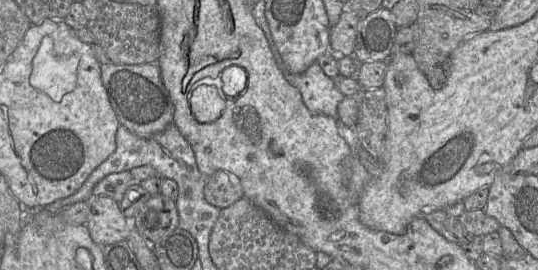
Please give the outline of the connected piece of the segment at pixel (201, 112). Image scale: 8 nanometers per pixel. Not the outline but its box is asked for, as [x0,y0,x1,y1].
[189,85,227,123]

